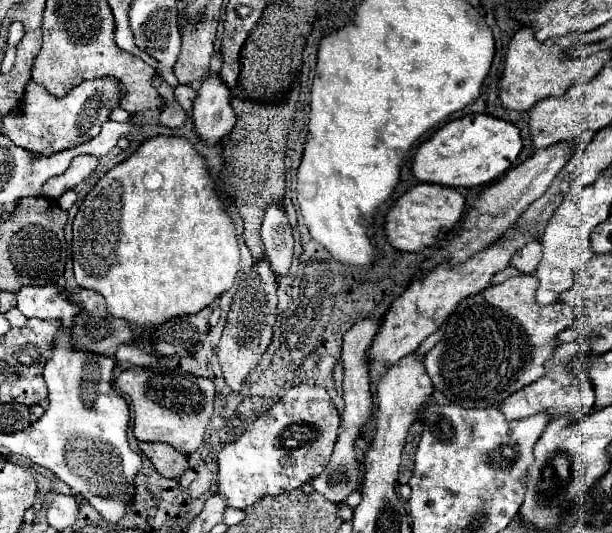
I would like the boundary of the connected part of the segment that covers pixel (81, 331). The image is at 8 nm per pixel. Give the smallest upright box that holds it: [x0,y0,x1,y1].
[72,290,136,356]

